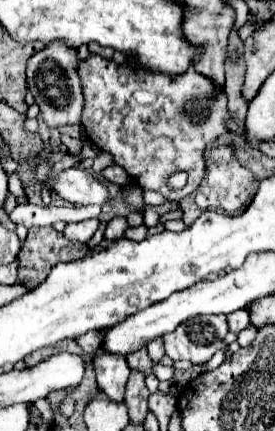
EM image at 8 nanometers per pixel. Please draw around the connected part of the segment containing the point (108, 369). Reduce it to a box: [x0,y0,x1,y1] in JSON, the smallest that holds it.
[93,329,129,401]

